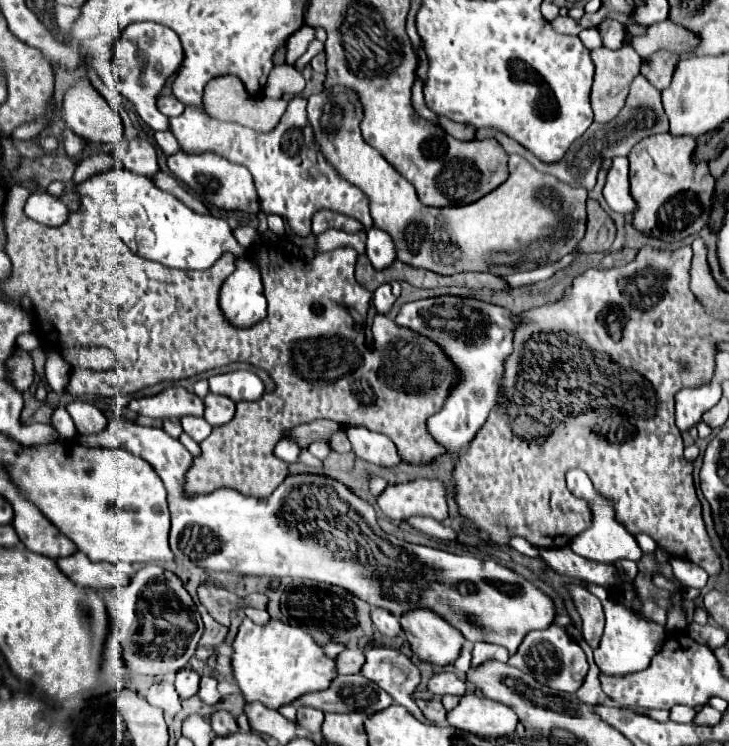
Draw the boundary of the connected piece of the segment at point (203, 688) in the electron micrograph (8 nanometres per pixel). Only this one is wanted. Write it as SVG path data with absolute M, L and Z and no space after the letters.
M201 677L201 685L199 685L197 697L207 705L217 705L219 699L221 699L221 695L217 691L217 681L213 677Z

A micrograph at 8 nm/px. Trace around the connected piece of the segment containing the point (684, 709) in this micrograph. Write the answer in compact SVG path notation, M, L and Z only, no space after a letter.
M675 705L670 709L670 720L678 723L691 722L695 715L696 710L685 705Z

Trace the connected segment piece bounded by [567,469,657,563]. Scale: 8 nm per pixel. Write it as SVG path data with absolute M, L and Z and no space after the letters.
M571 469L571 471L567 473L567 487L569 487L569 491L571 491L575 497L587 501L587 503L589 503L589 509L591 509L591 525L589 525L583 533L579 533L579 535L569 543L569 547L571 547L577 555L587 557L587 559L593 559L593 561L613 563L613 561L617 561L617 559L631 559L631 561L637 562L641 558L642 552L654 553L657 548L657 543L647 534L639 533L639 535L633 537L631 533L627 533L625 525L619 523L619 519L617 519L613 501L607 501L607 497L603 497L603 495L593 487L593 483L591 483L591 479L587 477L585 471L581 471L581 469Z

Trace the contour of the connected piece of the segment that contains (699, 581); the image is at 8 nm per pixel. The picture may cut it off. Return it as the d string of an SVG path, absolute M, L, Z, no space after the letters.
M672 557L670 563L673 569L674 577L683 585L683 587L693 587L693 589L701 589L707 583L707 573L693 565L691 561L679 559L679 557Z

